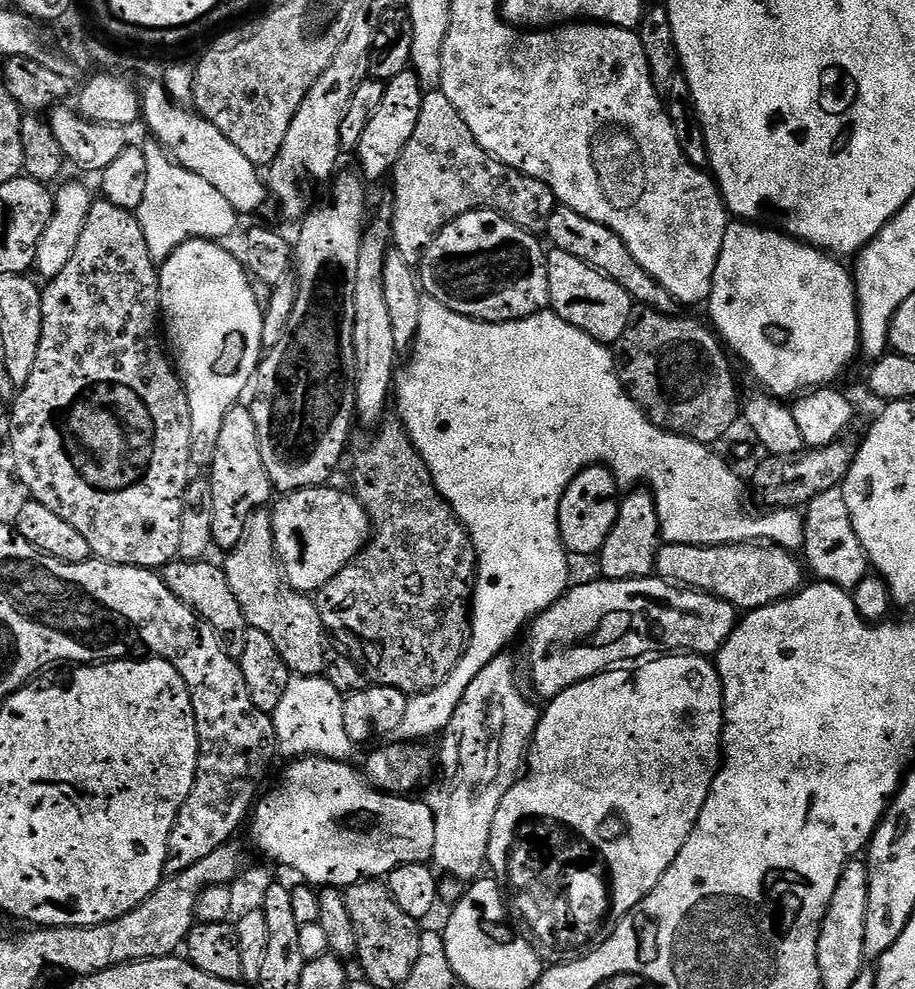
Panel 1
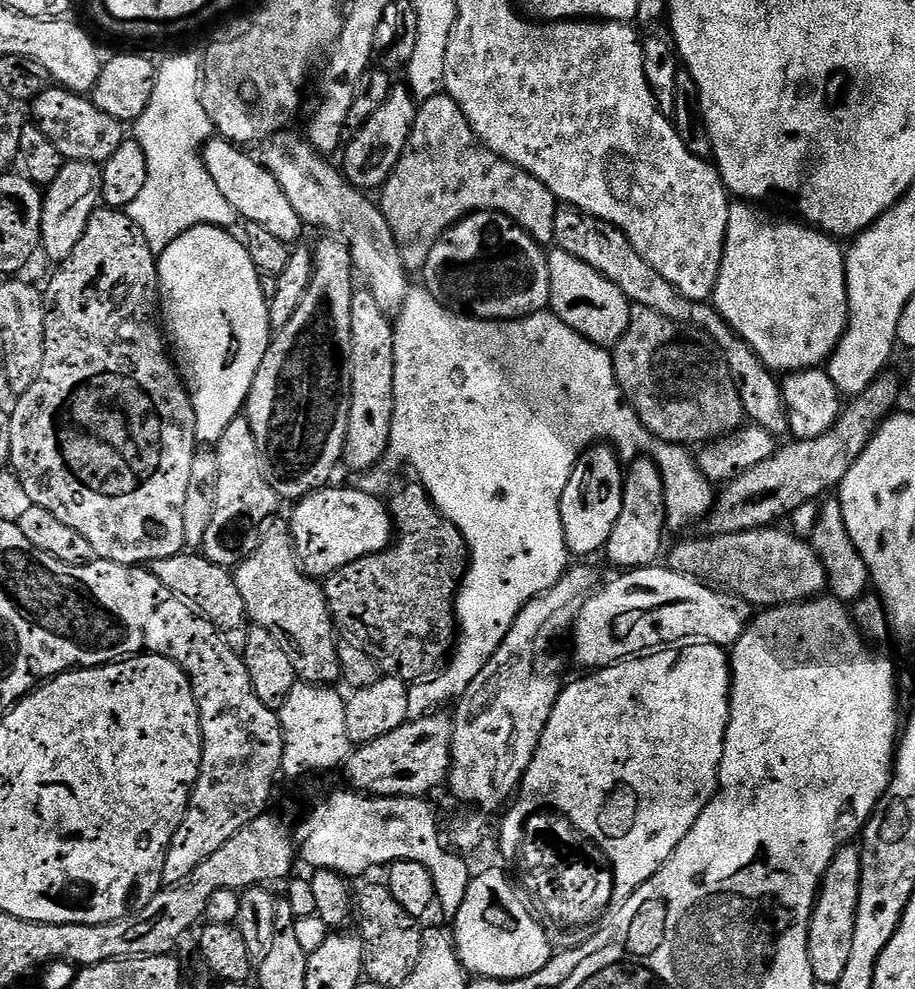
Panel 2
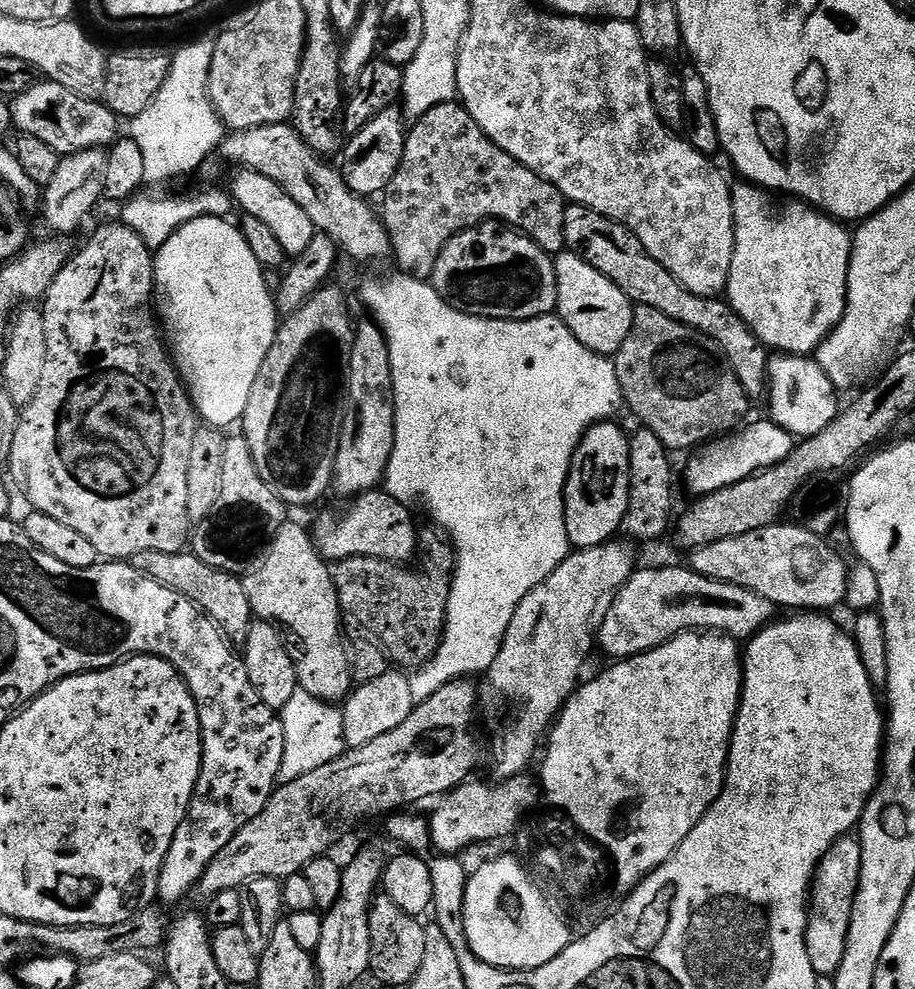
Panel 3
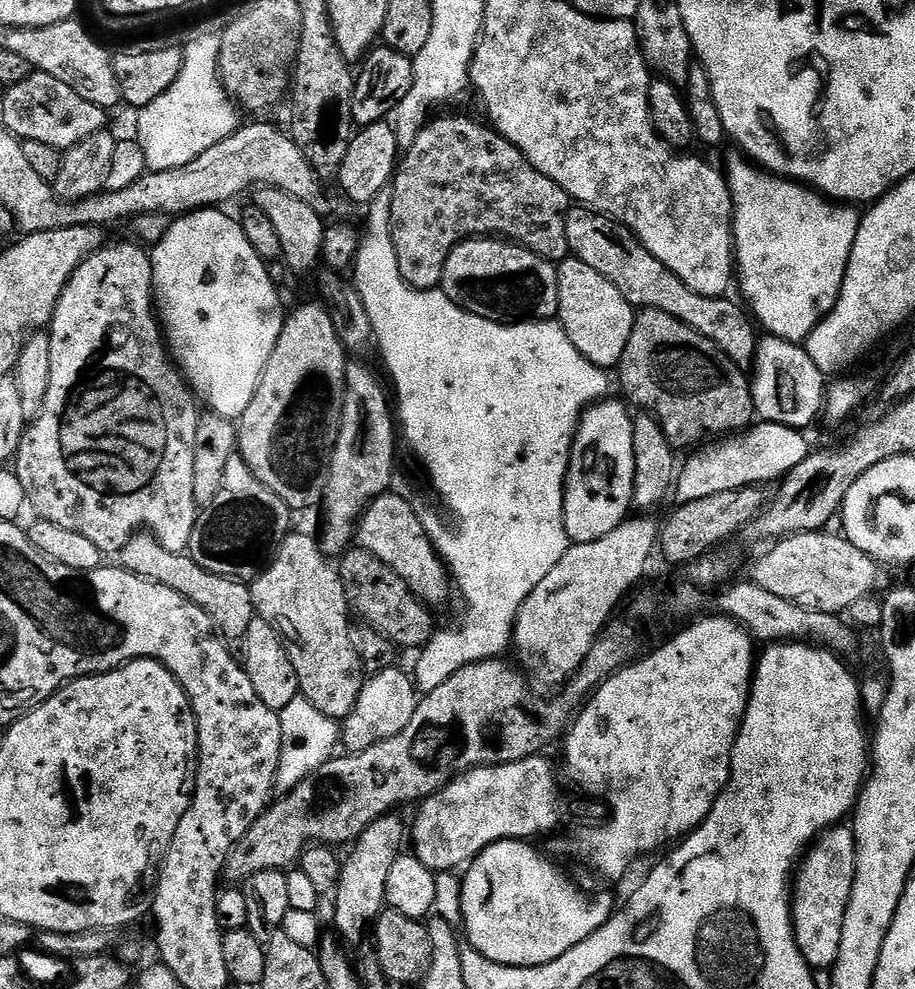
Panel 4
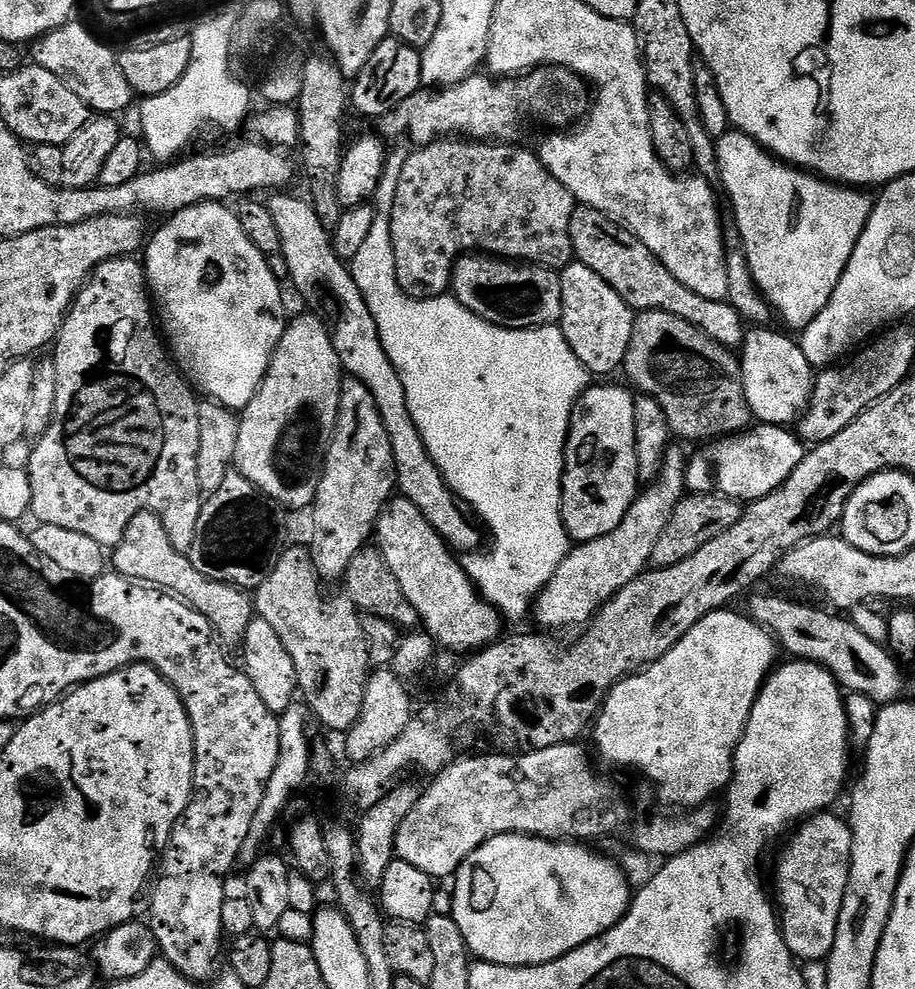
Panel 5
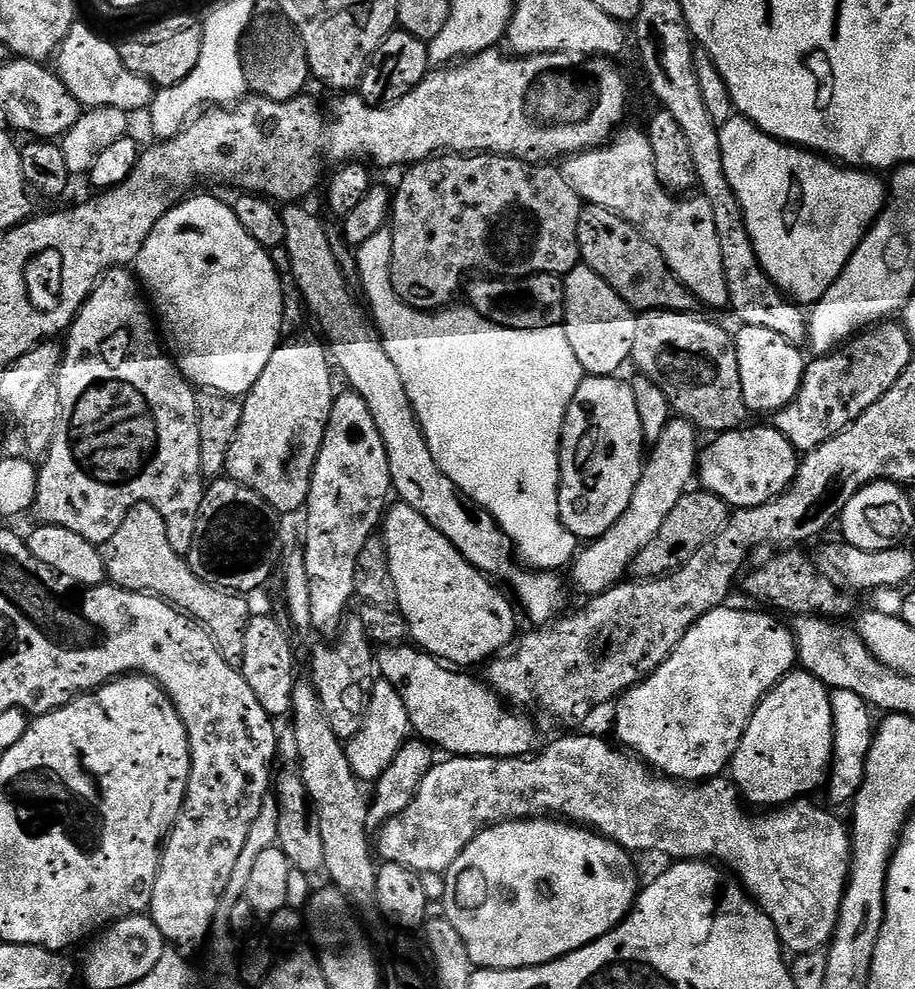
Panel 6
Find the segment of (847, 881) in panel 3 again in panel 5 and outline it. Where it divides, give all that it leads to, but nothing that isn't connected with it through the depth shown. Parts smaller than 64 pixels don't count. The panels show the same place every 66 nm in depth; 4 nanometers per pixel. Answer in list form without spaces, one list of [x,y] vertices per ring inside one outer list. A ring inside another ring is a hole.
[[[825,810],[807,817],[787,837],[788,845],[781,850],[776,864],[774,904],[778,909],[780,932],[786,946],[800,962],[827,961],[838,934],[842,898],[846,898],[846,882],[850,878],[852,829],[847,819],[839,820],[834,813]]]

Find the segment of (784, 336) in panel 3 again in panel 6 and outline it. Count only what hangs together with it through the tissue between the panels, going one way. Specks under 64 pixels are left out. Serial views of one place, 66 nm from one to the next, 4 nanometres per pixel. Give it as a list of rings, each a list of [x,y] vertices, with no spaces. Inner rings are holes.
[[[734,114],[730,122],[719,125],[719,130],[722,166],[726,166],[726,178],[730,178],[730,186],[744,211],[760,267],[795,303],[801,306],[817,304],[826,290],[834,286],[838,274],[842,274],[846,262],[850,262],[854,250],[884,209],[885,181],[883,184],[875,171],[850,168],[821,156],[819,152],[775,140],[739,114]]]

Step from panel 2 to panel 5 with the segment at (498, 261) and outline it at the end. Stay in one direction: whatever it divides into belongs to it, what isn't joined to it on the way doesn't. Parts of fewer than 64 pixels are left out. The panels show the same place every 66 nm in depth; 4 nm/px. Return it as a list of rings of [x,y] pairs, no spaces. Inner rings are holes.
[[[465,254],[453,263],[450,292],[466,310],[500,328],[550,328],[559,325],[562,318],[560,272],[540,264],[505,262],[487,254]]]

